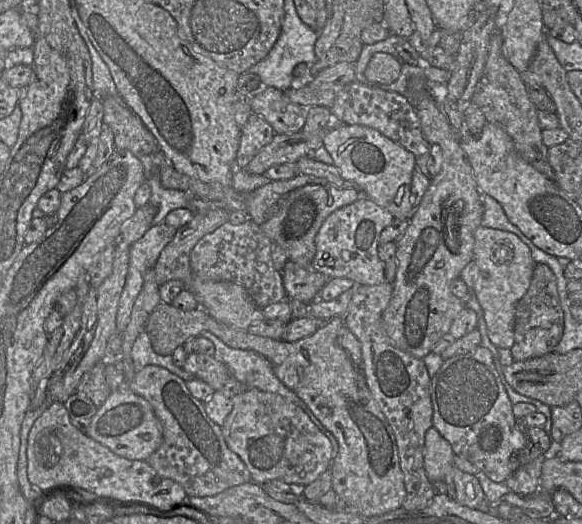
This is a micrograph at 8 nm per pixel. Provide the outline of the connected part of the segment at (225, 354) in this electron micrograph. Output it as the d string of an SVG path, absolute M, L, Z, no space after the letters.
M204 331L201 335L209 339L214 344L215 352L213 357L228 366L230 372L243 385L243 390L248 388L254 388L261 391L277 393L286 398L287 400L291 401L295 405L299 406L309 416L310 420L315 424L315 426L329 439L332 446L332 461L332 459L336 456L338 452L338 444L335 437L320 423L320 421L315 417L315 415L304 403L304 401L302 401L292 390L290 390L277 378L270 361L266 357L252 350L231 348L211 332Z

